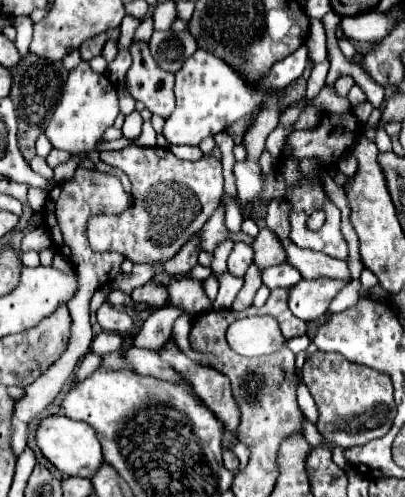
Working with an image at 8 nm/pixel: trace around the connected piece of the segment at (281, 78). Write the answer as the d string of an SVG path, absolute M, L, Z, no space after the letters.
M302 44L296 52L292 52L286 60L274 64L274 68L268 72L268 76L264 76L256 88L250 88L246 84L246 80L242 80L242 76L238 72L234 72L224 60L218 60L214 54L206 52L206 50L196 50L186 64L176 72L176 110L172 112L170 118L166 118L164 124L164 138L170 144L190 144L190 146L198 146L204 138L208 136L216 136L220 132L224 132L232 122L240 120L240 118L250 118L256 108L262 102L262 96L266 96L266 92L270 88L286 88L288 84L292 84L296 78L302 76L304 68L308 66L308 48L306 44Z

